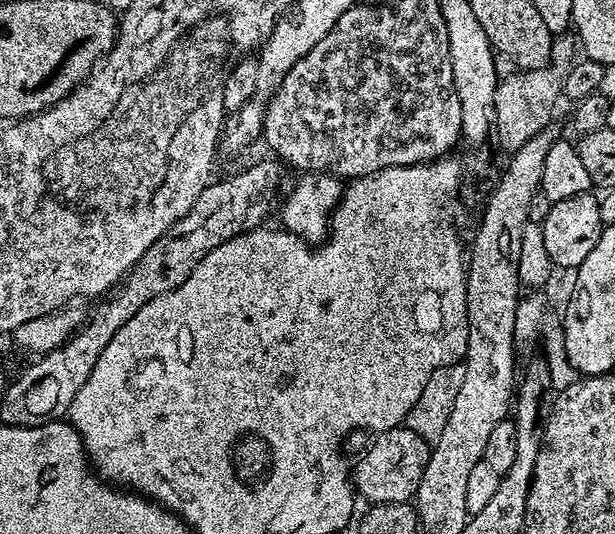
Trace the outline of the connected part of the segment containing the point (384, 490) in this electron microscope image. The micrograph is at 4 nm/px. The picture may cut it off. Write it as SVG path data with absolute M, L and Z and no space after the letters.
M408 424L386 428L365 450L365 455L352 467L351 481L358 495L366 498L366 503L382 506L396 502L409 502L421 483L423 468L429 463L430 443L425 442Z

